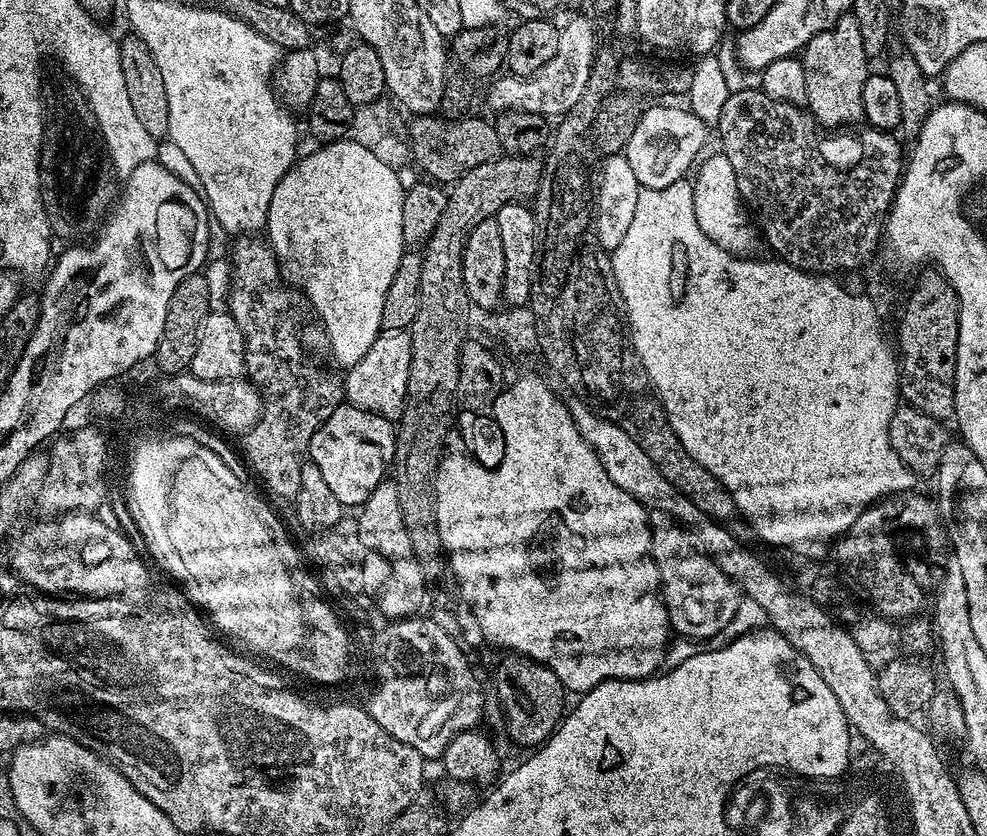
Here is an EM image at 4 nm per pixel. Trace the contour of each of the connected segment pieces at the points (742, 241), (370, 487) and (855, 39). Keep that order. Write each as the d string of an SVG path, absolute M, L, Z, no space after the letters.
M723 154L707 156L699 161L694 172L696 178L691 181L694 194L694 218L698 218L698 226L702 226L702 234L706 234L706 238L713 240L719 248L726 250L732 256L751 257L755 253L752 251L762 244L762 240L758 235L757 225L750 222L746 205L740 198L734 166L730 166L730 158L726 158Z
M344 402L318 426L308 447L310 463L322 470L326 486L345 509L364 504L366 498L389 475L396 459L396 424L376 412L367 412Z
M851 14L838 18L834 26L814 34L810 42L802 49L802 59L806 70L807 109L816 118L816 123L828 130L844 130L847 124L861 123L865 119L862 88L870 73L870 58L866 50L862 50L862 30L858 30L858 22Z

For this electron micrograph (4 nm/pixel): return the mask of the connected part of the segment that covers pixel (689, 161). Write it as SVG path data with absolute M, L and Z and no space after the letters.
M649 105L635 127L624 151L641 187L662 189L683 179L691 171L708 138L709 127L688 108Z

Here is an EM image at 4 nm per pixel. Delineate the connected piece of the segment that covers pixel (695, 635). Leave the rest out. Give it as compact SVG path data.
M651 510L648 524L652 528L652 557L658 566L671 631L681 632L692 640L719 637L742 603L739 586L729 576L722 574L720 567L696 547L691 535L674 518L670 518L670 514Z

